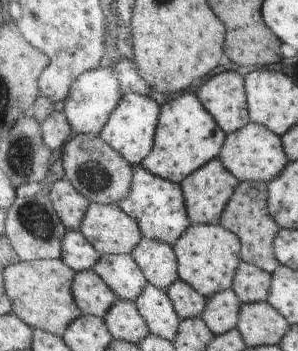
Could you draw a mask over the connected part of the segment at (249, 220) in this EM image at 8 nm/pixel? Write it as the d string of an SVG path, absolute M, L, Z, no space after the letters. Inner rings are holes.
M267 181L241 182L234 198L223 216L224 228L231 230L243 241L243 262L256 264L274 274L282 266L275 250L275 240L282 227L269 208L269 184Z

